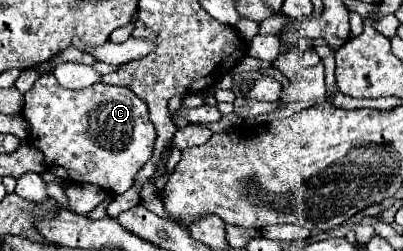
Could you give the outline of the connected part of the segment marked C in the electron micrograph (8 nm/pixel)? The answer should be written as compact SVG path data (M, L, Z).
M43 74L35 86L25 94L25 120L31 124L29 142L35 144L45 154L47 170L67 182L89 182L97 184L113 194L123 194L133 186L133 176L143 168L143 164L153 154L153 144L157 138L155 126L147 116L147 106L129 88L93 84L81 90L67 90L59 86L53 74Z

